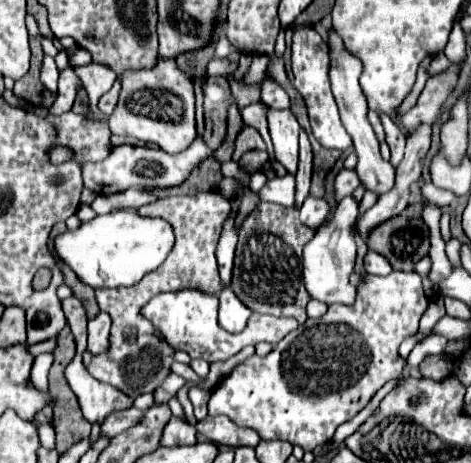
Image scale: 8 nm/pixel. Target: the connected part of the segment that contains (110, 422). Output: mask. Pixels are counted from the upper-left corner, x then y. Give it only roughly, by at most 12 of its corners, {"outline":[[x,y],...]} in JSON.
{"outline":[[134,406],[114,412],[100,426],[100,436],[120,434],[130,428],[142,412]]}

